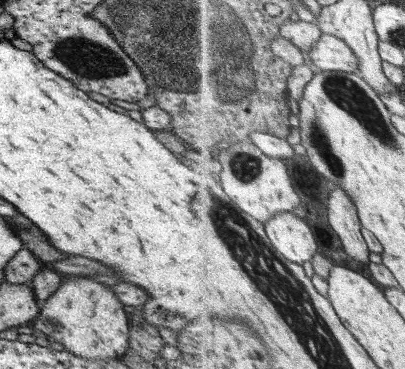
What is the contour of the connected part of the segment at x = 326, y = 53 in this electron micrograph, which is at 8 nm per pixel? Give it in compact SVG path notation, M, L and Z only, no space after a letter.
M322 33L313 50L307 52L316 71L358 72L358 56L343 39Z

